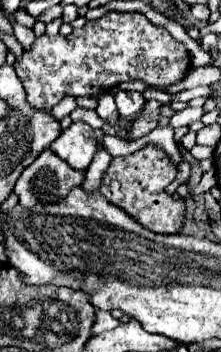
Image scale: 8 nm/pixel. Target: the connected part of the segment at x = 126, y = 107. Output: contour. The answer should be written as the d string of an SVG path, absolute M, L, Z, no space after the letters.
M118 92L114 98L118 104L120 116L126 116L126 118L136 118L146 102L140 92Z

